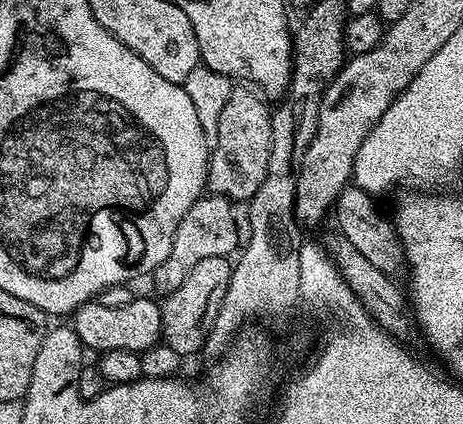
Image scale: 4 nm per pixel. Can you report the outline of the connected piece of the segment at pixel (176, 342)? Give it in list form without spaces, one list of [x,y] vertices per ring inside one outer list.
[[[230,257],[203,259],[201,263],[196,263],[196,267],[192,267],[192,271],[188,271],[188,279],[184,279],[184,283],[176,287],[176,291],[165,294],[161,302],[161,340],[183,359],[190,359],[193,353],[201,354],[208,339],[208,331],[212,331],[216,315],[220,315],[220,303],[228,292],[228,279],[232,279],[233,270]]]

